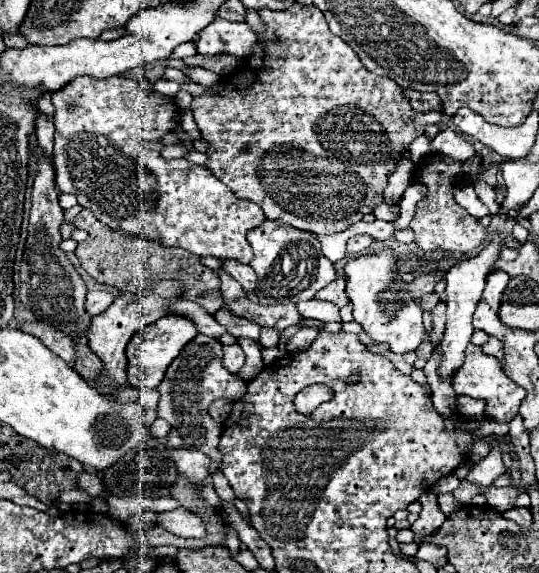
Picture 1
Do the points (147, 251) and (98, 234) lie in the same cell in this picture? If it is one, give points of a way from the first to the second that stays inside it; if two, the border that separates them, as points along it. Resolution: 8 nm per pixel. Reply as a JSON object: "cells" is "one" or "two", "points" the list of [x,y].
{"cells":"one","points":[[120,250]]}

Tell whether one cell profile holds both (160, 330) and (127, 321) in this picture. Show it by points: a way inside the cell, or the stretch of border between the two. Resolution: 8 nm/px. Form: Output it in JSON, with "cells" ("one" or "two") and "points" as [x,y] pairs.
{"cells":"two","points":[[129,385],[125,353],[128,342],[134,337],[136,332],[145,328],[148,324],[154,324],[156,320],[167,315]]}

